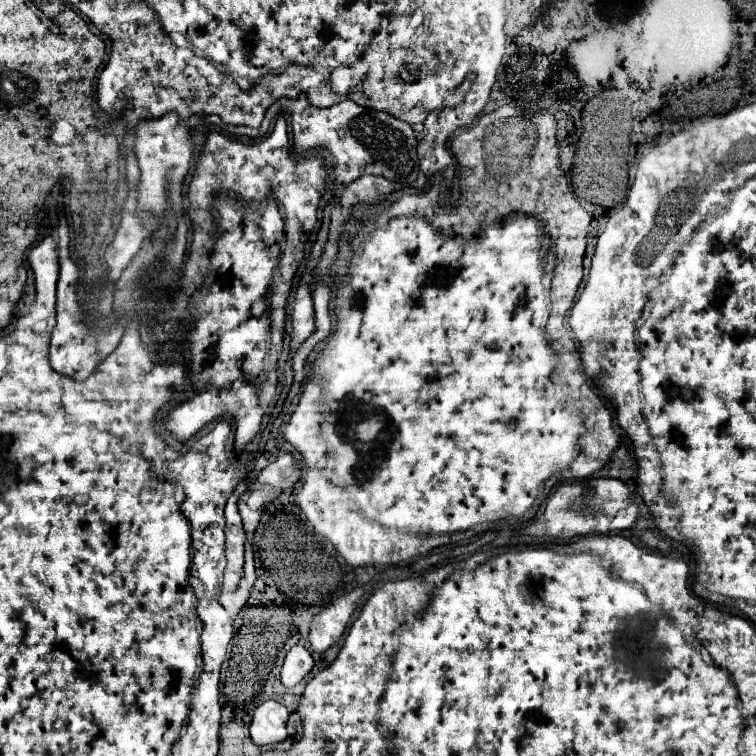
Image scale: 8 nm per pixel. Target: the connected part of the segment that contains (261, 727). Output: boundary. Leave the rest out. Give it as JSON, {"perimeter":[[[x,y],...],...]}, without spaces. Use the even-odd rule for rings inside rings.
{"perimeter":[[[264,701],[254,711],[252,723],[250,723],[250,737],[256,745],[276,745],[282,743],[286,733],[286,721],[288,721],[288,709],[278,701]]]}

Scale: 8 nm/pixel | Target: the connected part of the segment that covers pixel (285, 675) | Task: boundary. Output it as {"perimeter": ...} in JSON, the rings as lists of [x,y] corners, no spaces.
{"perimeter":[[[294,645],[288,653],[286,653],[286,659],[284,659],[284,665],[282,665],[282,685],[284,687],[294,687],[296,683],[300,683],[314,667],[314,659],[310,655],[308,649],[304,649],[302,645]]]}

